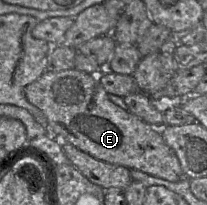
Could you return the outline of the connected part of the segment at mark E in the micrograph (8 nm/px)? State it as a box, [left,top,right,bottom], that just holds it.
[25,69,185,182]

